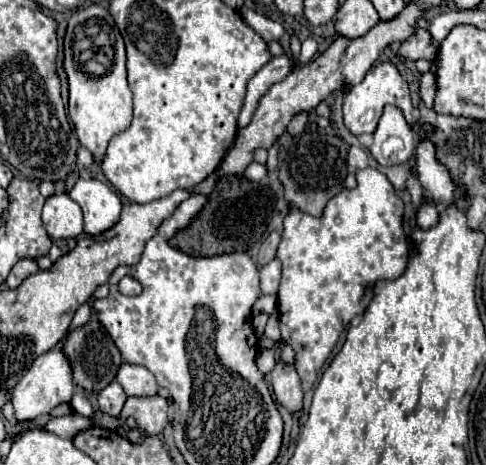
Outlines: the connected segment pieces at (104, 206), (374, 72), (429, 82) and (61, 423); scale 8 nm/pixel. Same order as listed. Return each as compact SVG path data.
M78 178L70 190L70 198L76 200L84 212L84 232L88 236L98 236L120 220L122 202L118 194L100 180Z
M380 62L374 64L374 68L368 70L368 74L364 76L364 80L360 84L356 84L344 100L344 122L346 128L354 134L360 136L364 132L374 132L378 118L382 116L382 108L386 104L394 104L398 108L402 108L402 112L406 114L406 120L410 124L416 124L416 118L412 116L412 102L410 102L410 92L408 92L408 84L402 80L402 76L398 74L398 70L394 68L392 62Z
M432 72L422 74L422 80L420 80L420 96L422 96L424 104L428 108L432 108L434 96L436 96L436 76Z
M72 414L72 416L62 416L62 418L52 418L52 420L48 420L48 422L42 426L42 430L50 432L50 434L56 434L56 436L60 436L60 438L74 438L78 432L82 432L82 430L86 430L86 428L90 428L90 426L92 426L92 424L90 424L88 418Z

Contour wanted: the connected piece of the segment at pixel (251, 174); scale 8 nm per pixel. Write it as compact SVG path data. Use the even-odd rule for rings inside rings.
M250 162L248 168L246 168L246 172L244 172L244 176L246 176L248 180L252 180L252 182L262 180L266 174L268 174L266 164L258 164L258 162Z

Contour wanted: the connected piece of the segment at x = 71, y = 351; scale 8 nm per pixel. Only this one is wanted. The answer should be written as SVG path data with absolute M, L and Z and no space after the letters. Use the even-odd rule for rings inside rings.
M92 318L88 324L80 326L78 330L70 332L64 350L66 350L66 356L70 358L76 386L80 386L84 390L92 390L92 392L98 392L98 390L106 388L114 380L114 376L118 372L118 366L122 364L120 350L116 348L116 344L112 342L108 332L104 330L104 326L96 318Z

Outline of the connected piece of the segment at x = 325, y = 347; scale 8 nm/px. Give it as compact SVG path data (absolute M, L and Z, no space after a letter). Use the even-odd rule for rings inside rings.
M364 168L364 170L358 170L356 172L356 178L358 178L358 186L354 190L342 190L340 194L336 194L324 208L322 216L310 216L310 214L304 214L300 210L290 210L286 220L284 220L284 232L282 232L282 240L280 240L280 246L278 246L278 252L276 252L276 258L282 262L282 280L280 280L280 290L278 290L278 320L280 320L280 330L282 330L282 340L294 348L296 352L296 358L294 358L294 366L298 370L298 376L302 380L302 390L308 392L314 388L316 380L318 380L318 372L320 368L324 366L324 362L328 360L332 348L336 346L342 330L360 314L364 314L366 306L368 306L368 298L372 294L372 288L376 286L376 282L380 280L394 280L398 276L404 274L406 270L406 264L408 264L408 240L406 240L406 234L404 234L404 228L402 228L402 216L404 216L404 204L402 200L396 196L394 192L394 186L392 182L382 174L378 172L376 168Z

